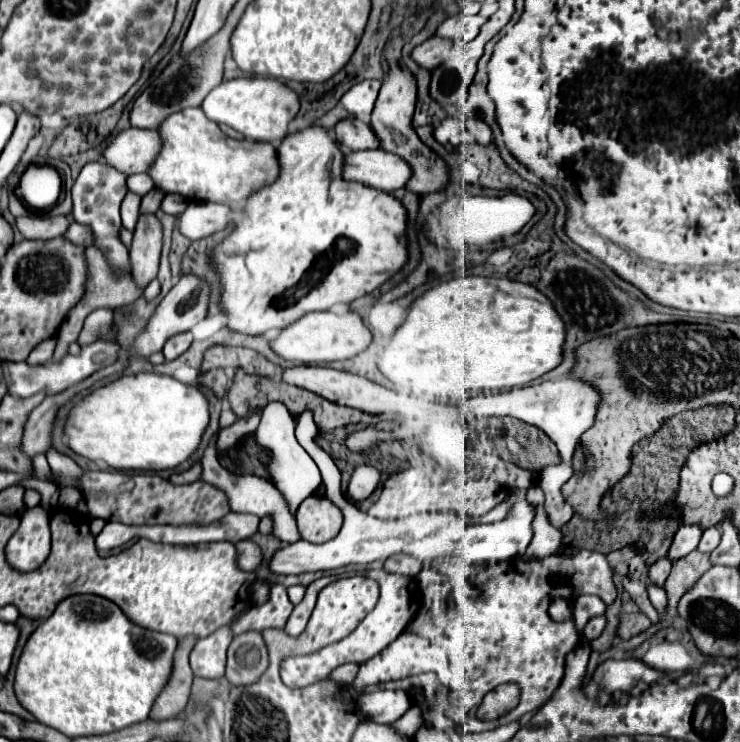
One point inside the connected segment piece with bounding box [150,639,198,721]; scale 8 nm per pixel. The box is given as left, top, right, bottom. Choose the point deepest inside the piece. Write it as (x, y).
(173, 699)

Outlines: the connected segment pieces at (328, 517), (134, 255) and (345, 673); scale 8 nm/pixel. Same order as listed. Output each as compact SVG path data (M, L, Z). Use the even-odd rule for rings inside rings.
M308 497L296 515L302 539L324 543L334 539L342 527L342 511L324 497Z
M154 213L138 217L130 247L130 267L138 285L146 287L158 273L162 251L162 223Z
M342 665L342 667L338 667L338 669L330 675L330 679L338 681L338 683L342 683L342 685L350 685L350 683L354 681L358 669L360 669L360 665Z

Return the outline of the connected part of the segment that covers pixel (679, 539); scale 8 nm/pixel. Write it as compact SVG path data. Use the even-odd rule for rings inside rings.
M682 525L672 541L672 547L668 551L668 559L680 559L684 555L688 555L690 551L694 551L700 543L702 537L702 527L700 525Z

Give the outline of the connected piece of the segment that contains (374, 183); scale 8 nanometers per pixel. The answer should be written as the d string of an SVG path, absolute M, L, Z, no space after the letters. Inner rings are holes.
M370 149L370 151L344 151L344 179L360 181L368 187L394 193L406 187L408 179L412 177L412 169L408 163L384 149Z

